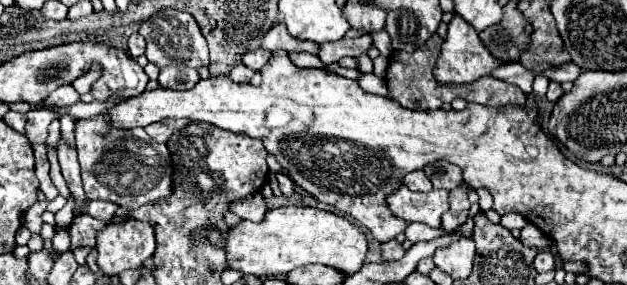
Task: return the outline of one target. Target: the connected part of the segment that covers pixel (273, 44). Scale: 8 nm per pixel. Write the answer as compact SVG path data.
M284 24L274 26L262 40L262 48L276 52L276 50L284 50L284 52L310 52L310 54L318 54L320 46L316 42L306 42L306 40L298 40L294 36L290 36L286 32Z

